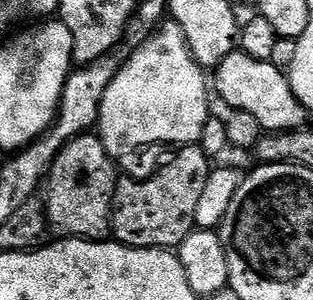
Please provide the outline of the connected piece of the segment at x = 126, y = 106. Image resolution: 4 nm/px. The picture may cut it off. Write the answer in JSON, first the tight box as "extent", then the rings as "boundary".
{"extent":[98,21,210,157],"boundary":[[[168,21],[159,29],[152,32],[148,36],[147,41],[139,44],[135,48],[136,51],[129,59],[123,60],[119,73],[114,77],[114,81],[110,81],[110,85],[106,89],[106,93],[100,102],[100,117],[98,120],[98,134],[100,140],[104,142],[104,147],[107,149],[109,156],[117,157],[116,155],[128,155],[131,151],[136,151],[139,147],[152,147],[155,143],[176,143],[175,145],[196,145],[199,144],[202,137],[202,129],[206,129],[206,121],[210,118],[208,111],[208,91],[210,95],[210,79],[206,76],[205,68],[201,67],[196,62],[196,58],[190,53],[188,43],[184,39],[182,29],[174,21]]]}

